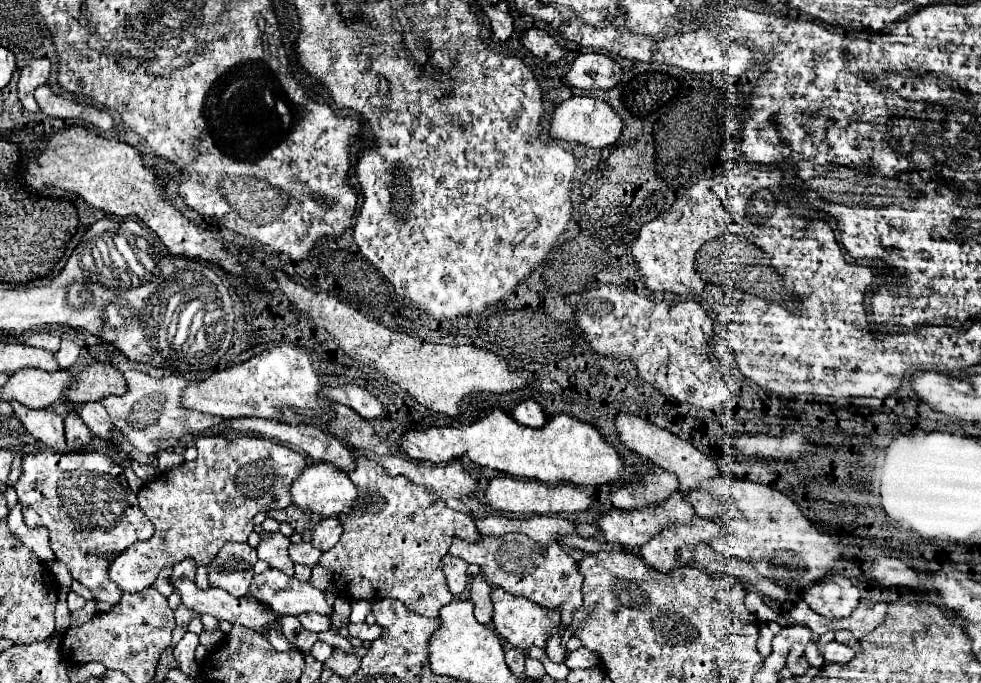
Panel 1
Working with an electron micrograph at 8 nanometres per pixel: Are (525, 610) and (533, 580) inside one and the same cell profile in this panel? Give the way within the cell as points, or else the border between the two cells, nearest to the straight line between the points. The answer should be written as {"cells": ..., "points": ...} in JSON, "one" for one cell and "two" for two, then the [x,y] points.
{"cells":"two","points":[[503,589],[512,595],[525,597],[537,603],[540,607],[554,610]]}

